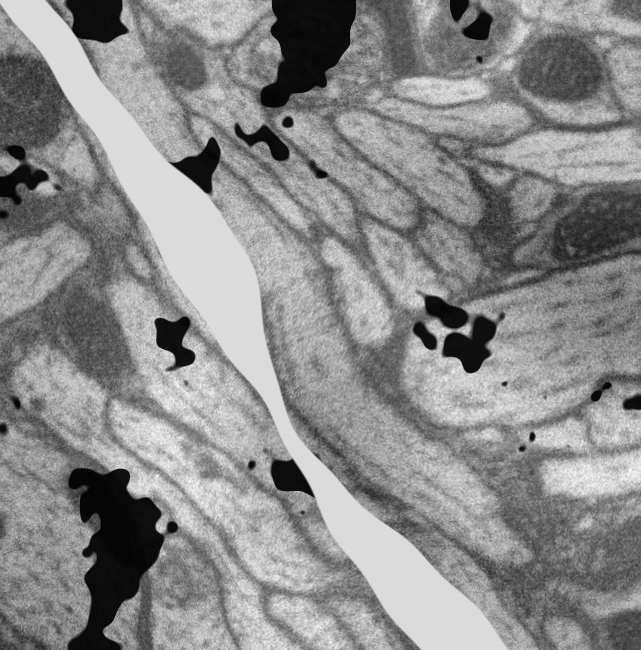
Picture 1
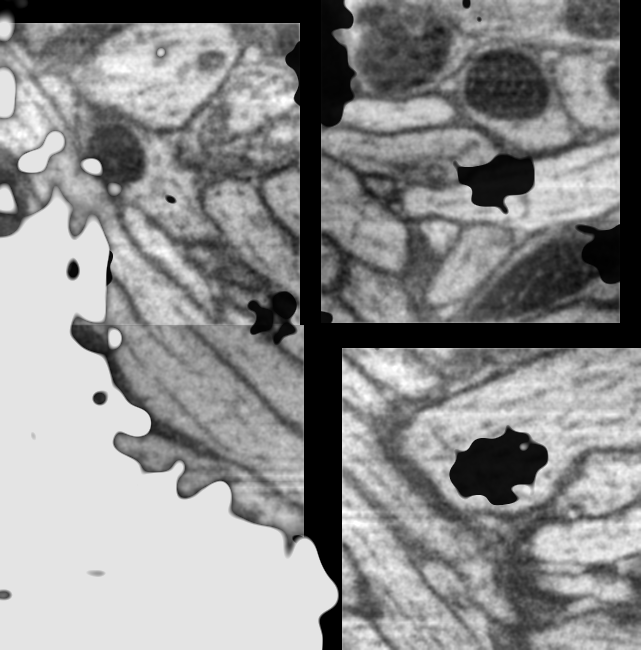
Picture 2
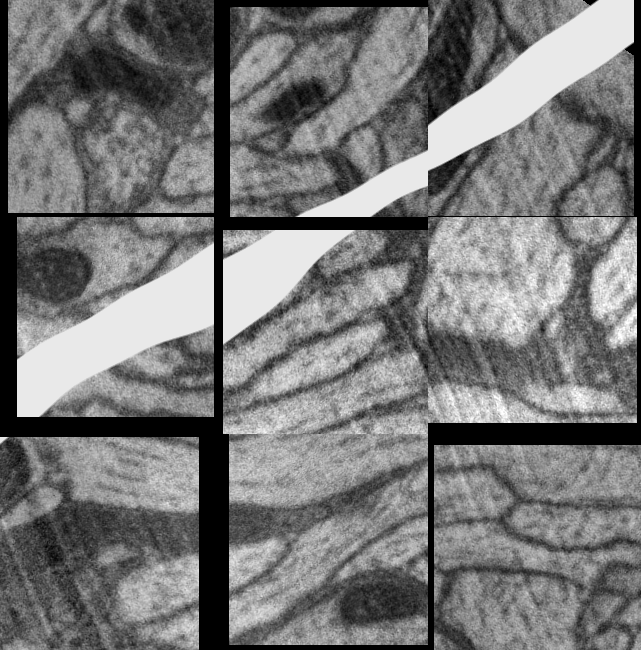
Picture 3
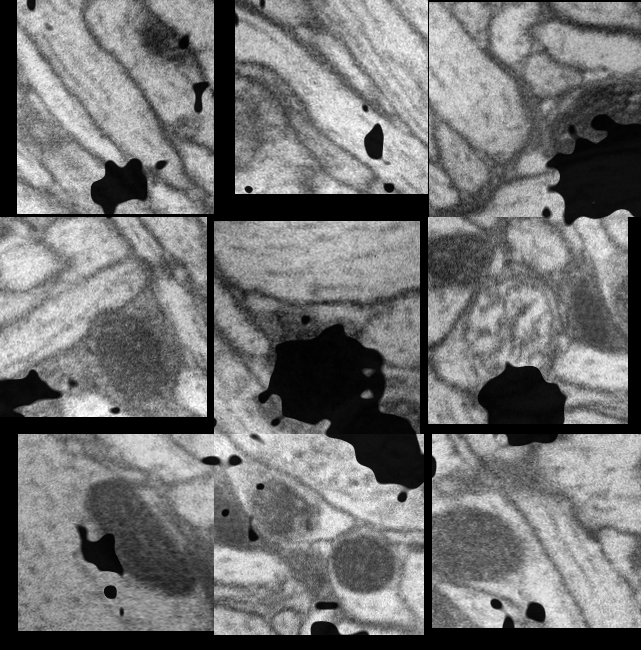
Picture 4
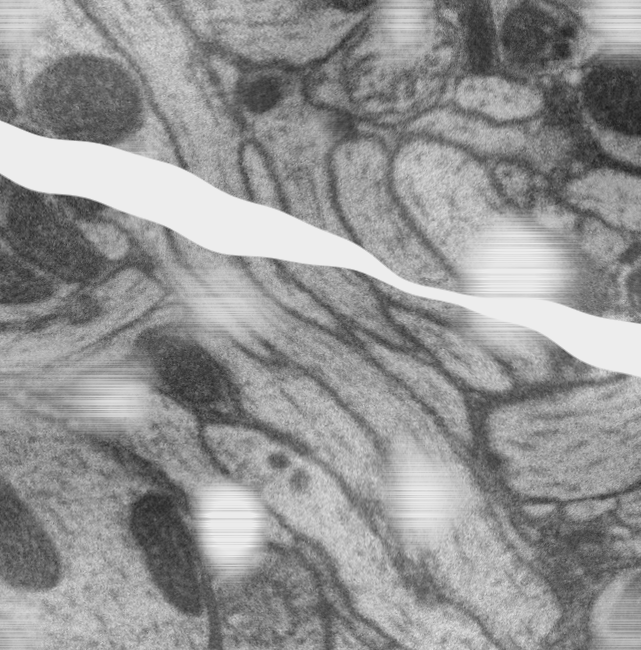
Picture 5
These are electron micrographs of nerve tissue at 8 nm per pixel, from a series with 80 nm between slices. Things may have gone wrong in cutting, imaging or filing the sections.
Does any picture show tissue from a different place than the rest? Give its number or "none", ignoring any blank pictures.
none

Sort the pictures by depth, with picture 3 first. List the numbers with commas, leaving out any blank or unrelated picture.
3, 2, 1, 5, 4

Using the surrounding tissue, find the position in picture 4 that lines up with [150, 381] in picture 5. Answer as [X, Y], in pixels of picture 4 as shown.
[88, 372]

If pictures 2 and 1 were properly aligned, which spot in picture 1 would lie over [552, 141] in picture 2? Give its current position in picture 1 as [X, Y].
[596, 116]

